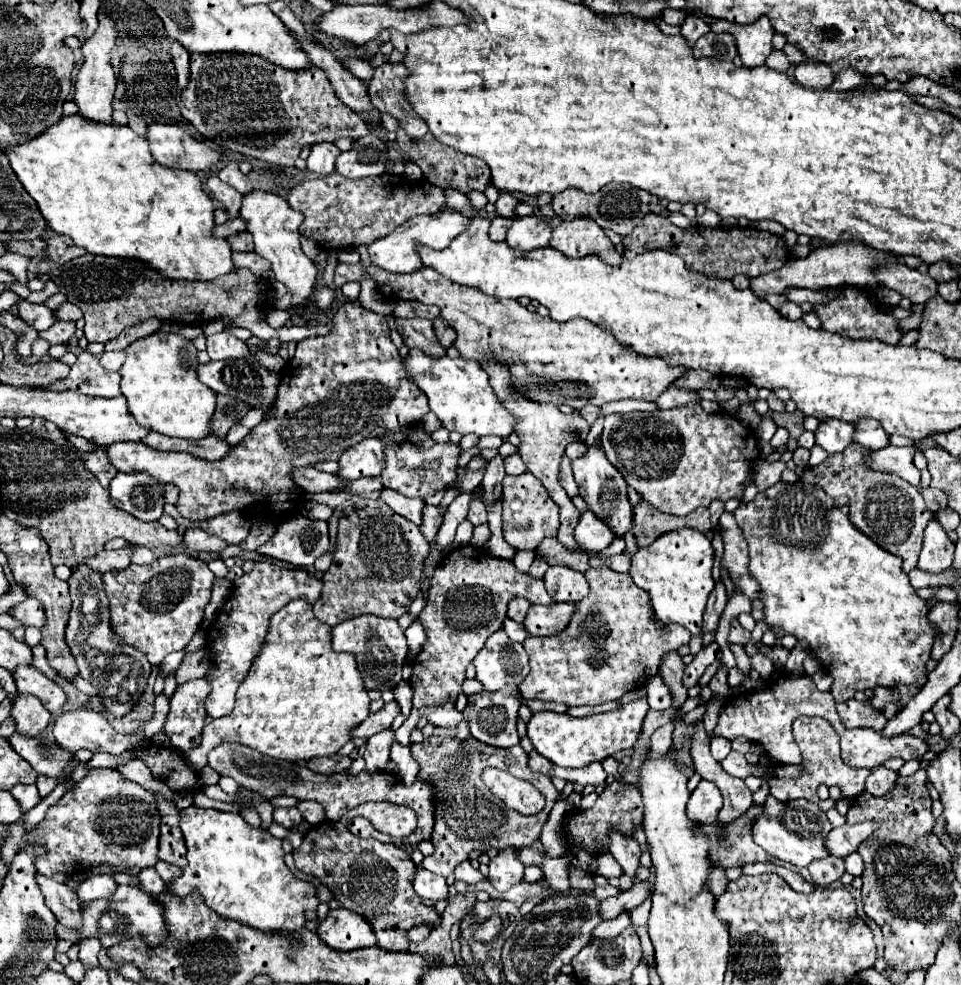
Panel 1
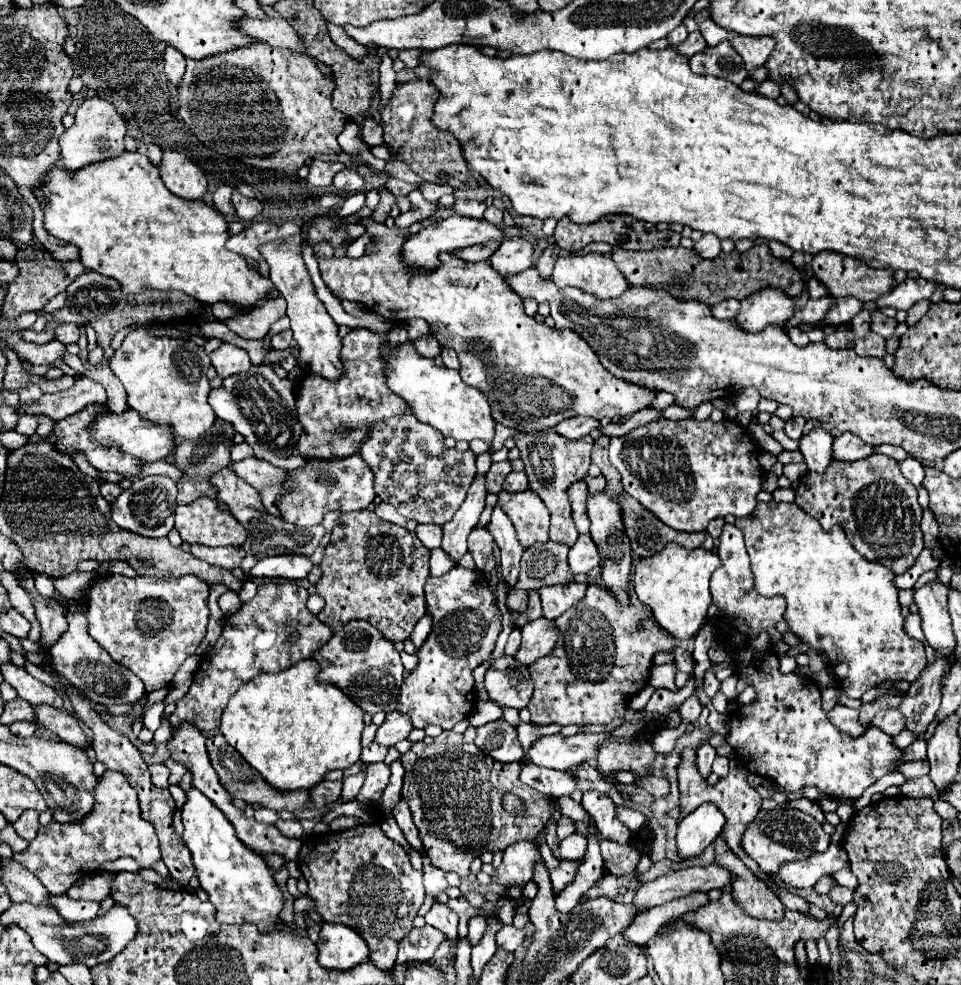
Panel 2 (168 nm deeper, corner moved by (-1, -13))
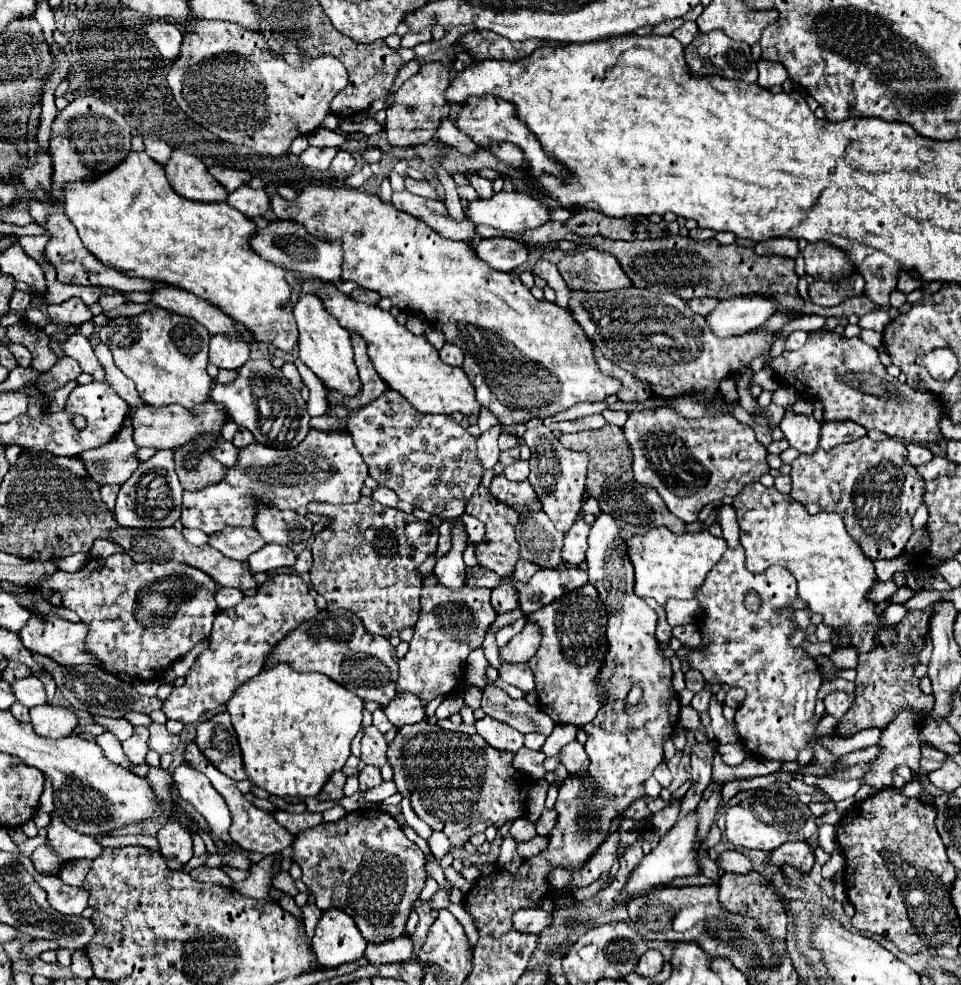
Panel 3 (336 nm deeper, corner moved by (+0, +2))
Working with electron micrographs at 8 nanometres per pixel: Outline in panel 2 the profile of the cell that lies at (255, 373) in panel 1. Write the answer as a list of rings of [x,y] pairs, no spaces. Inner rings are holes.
[[[258,364],[258,366],[252,366],[248,372],[226,378],[220,388],[212,388],[208,400],[216,416],[234,424],[236,432],[240,432],[246,438],[246,442],[254,448],[256,458],[266,460],[284,470],[298,470],[306,464],[306,460],[292,454],[292,446],[302,434],[302,426],[298,424],[296,416],[292,424],[292,412],[296,414],[296,402],[294,402],[292,388],[294,384],[288,378],[278,378],[270,366]],[[280,432],[290,434],[288,444],[282,448],[276,442]]]

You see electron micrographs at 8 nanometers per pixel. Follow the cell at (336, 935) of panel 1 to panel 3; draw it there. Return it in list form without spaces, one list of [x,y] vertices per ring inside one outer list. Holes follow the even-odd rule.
[[[329,909],[321,913],[315,927],[315,937],[313,937],[313,953],[321,969],[335,969],[345,963],[355,963],[363,957],[365,947],[367,947],[367,941],[361,937],[359,929],[355,927],[355,921],[347,913],[341,913],[341,909]]]

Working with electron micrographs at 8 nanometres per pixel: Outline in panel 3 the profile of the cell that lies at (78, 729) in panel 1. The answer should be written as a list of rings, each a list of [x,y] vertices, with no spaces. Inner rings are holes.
[[[25,677],[21,681],[11,683],[11,687],[13,687],[17,701],[23,703],[25,707],[35,707],[35,705],[45,703],[45,689],[37,677]]]

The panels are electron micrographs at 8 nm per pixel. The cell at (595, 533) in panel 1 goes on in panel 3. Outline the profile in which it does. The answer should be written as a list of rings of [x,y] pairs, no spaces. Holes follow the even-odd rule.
[[[577,519],[577,523],[565,535],[565,545],[561,549],[563,563],[567,563],[567,565],[579,565],[579,563],[585,561],[587,537],[589,537],[589,525],[583,519]]]

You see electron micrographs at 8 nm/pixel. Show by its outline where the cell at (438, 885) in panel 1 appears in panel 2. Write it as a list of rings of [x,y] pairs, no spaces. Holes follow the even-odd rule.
[[[436,900],[430,908],[430,912],[424,916],[424,920],[426,920],[426,924],[444,932],[448,936],[448,940],[458,940],[458,930],[456,930],[458,916],[446,904]]]

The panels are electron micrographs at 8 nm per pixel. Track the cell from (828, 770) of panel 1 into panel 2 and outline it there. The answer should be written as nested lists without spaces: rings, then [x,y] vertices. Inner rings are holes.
[[[808,798],[790,800],[790,802],[788,802],[788,806],[790,806],[790,808],[796,808],[796,810],[802,810],[802,812],[806,812],[806,814],[814,816],[814,818],[818,818],[818,822],[820,822],[820,824],[824,822],[824,812],[820,810],[820,806],[818,806],[816,802],[812,802],[812,800],[808,800]]]

